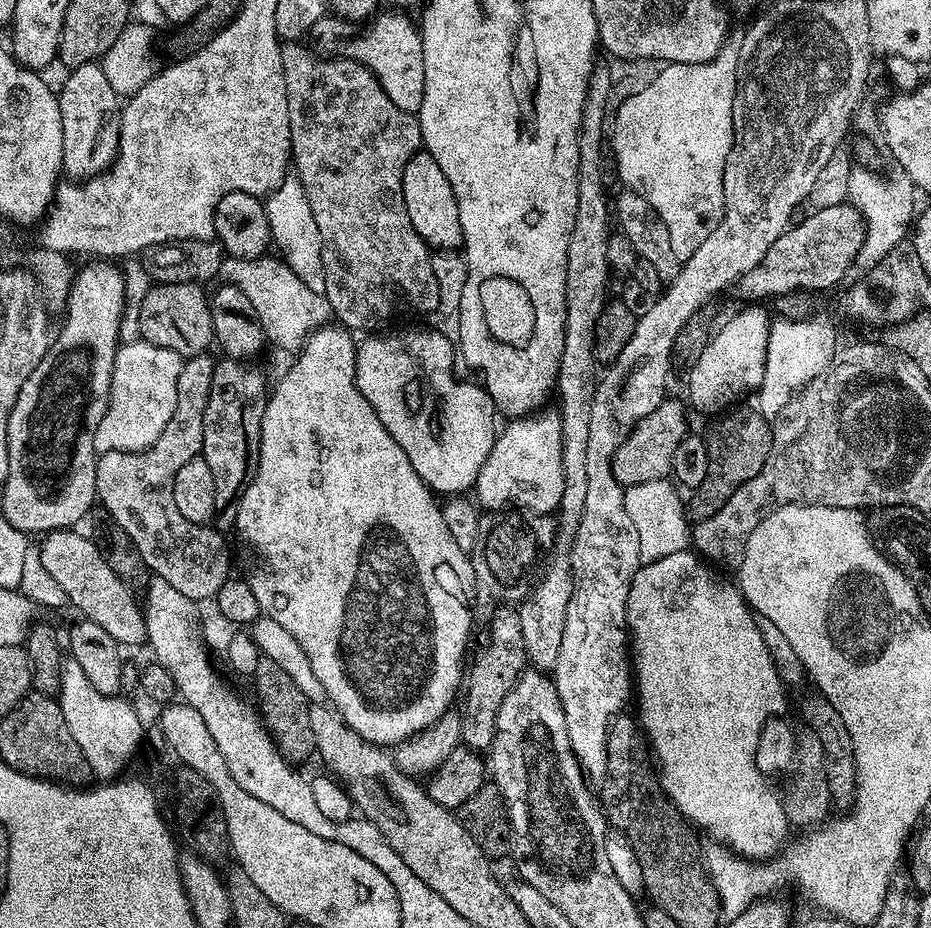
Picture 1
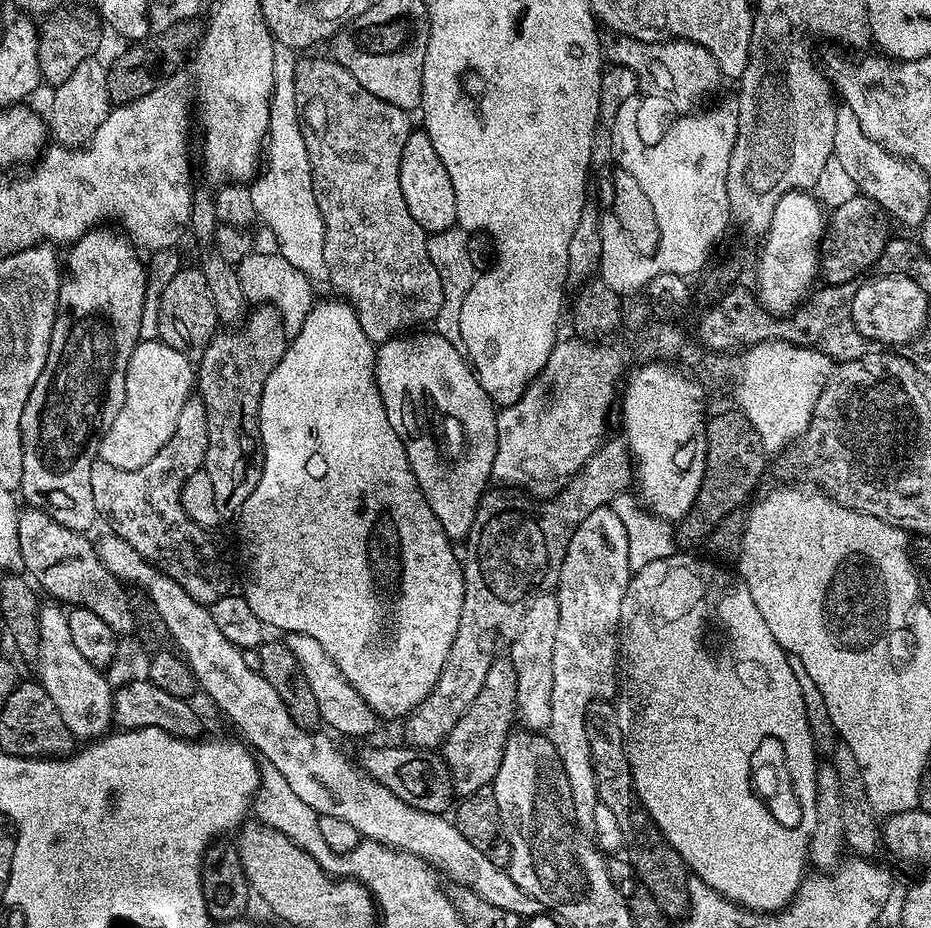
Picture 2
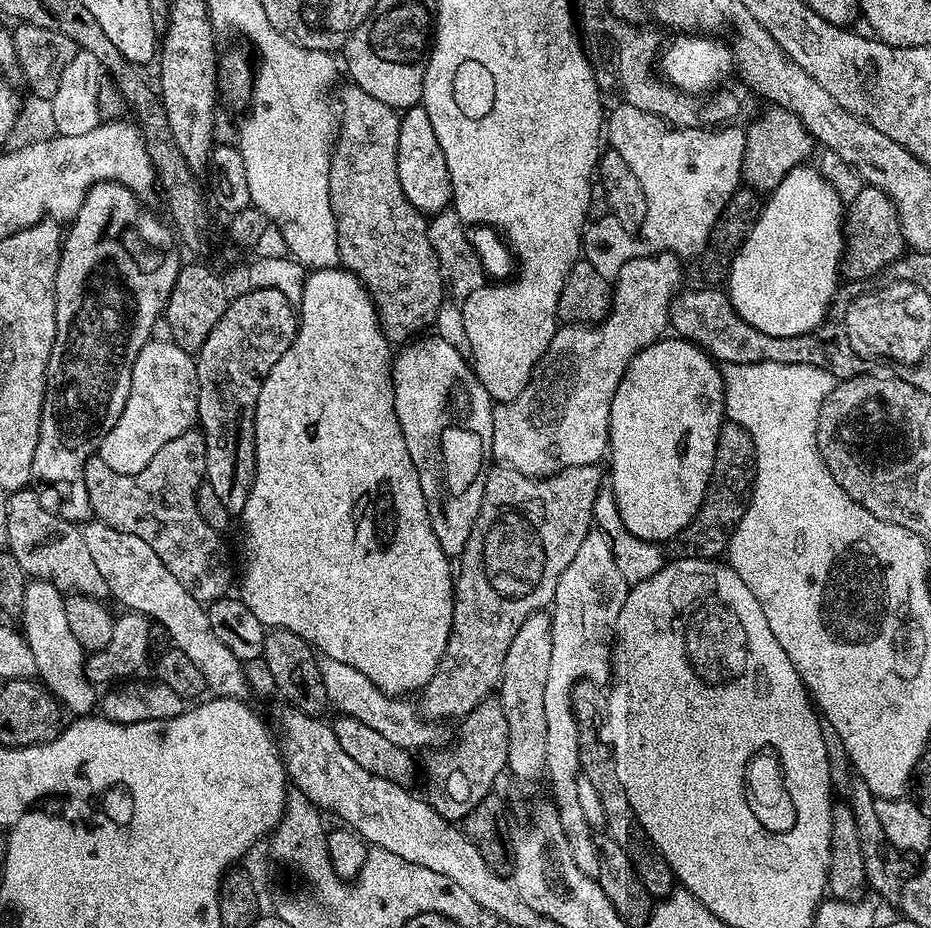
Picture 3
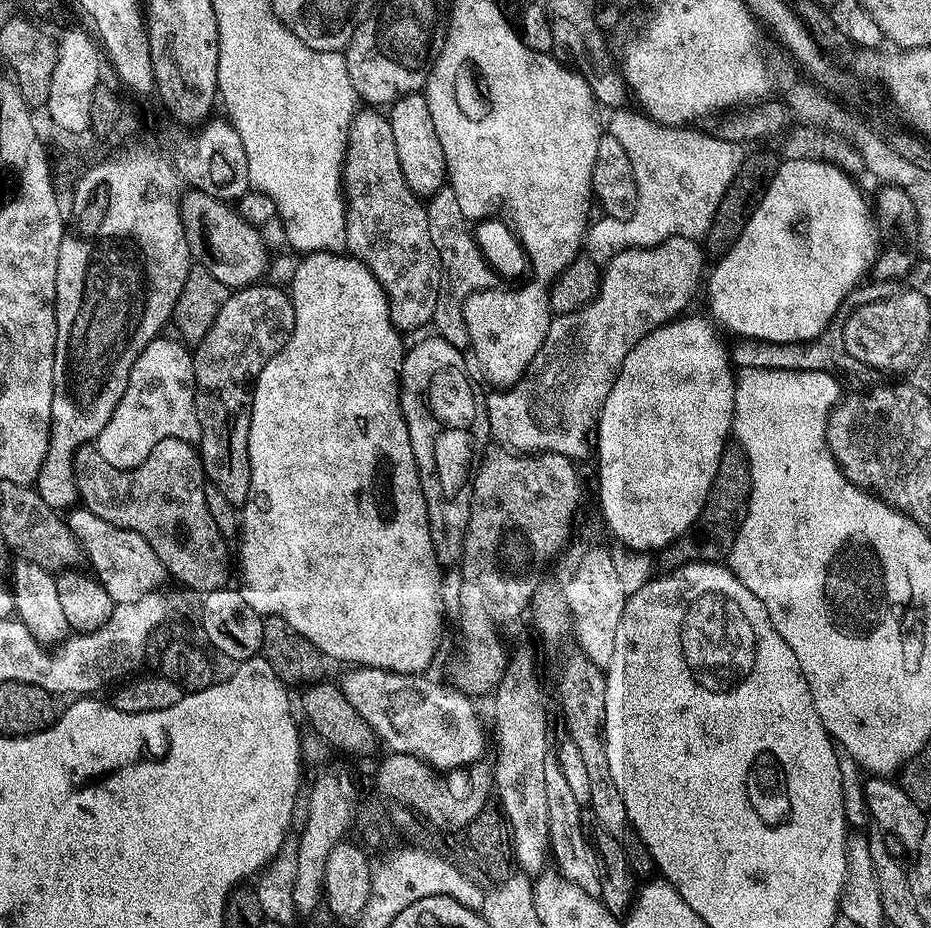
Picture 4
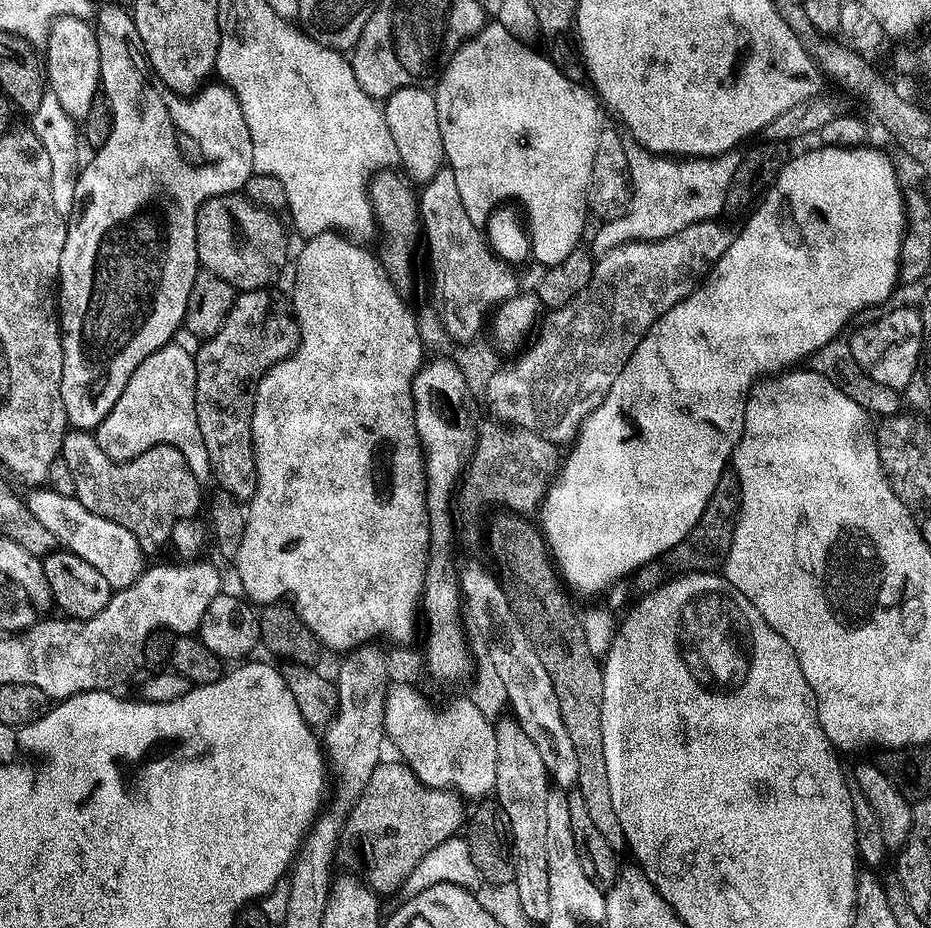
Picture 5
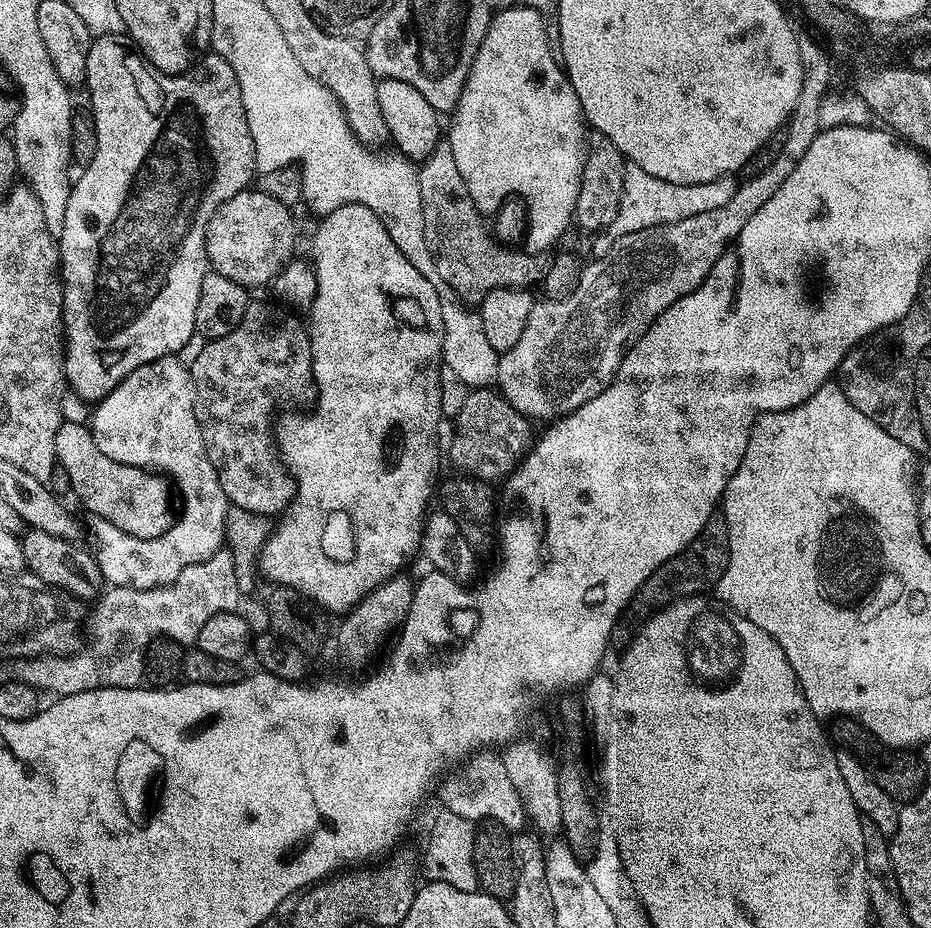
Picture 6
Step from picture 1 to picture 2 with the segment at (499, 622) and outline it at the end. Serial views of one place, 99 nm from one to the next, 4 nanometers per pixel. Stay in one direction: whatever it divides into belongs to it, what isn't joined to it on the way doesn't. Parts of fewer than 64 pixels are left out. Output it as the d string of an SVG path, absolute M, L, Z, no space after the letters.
M500 654L490 666L490 674L486 674L486 682L482 686L478 698L474 698L474 702L470 702L470 710L466 710L466 714L462 714L462 718L456 723L454 730L450 730L450 734L444 739L442 745L442 755L452 775L452 783L455 791L461 797L483 792L495 780L498 766L502 766L502 754L506 750L506 742L514 731L512 720L514 724L517 716L514 662L507 655Z

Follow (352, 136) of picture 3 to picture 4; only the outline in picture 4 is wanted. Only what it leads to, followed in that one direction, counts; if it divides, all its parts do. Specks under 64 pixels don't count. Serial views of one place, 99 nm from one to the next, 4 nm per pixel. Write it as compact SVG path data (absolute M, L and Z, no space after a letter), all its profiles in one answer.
M364 111L357 113L349 132L342 173L348 213L346 248L368 267L387 294L392 324L401 333L409 334L423 324L432 324L442 287L440 255L434 250L434 242L430 242L426 207L402 178L402 162L398 162L394 130L390 130L387 115Z

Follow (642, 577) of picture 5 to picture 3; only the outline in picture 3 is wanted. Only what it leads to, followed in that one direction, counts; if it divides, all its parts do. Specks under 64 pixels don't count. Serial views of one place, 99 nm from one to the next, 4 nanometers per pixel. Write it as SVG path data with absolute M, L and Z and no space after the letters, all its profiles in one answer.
M727 417L720 426L712 477L708 483L704 501L696 517L671 541L671 559L714 560L723 557L723 552L729 551L732 535L736 533L749 509L751 492L759 487L758 473L761 467L762 461L754 450L748 424L741 423L735 417Z

